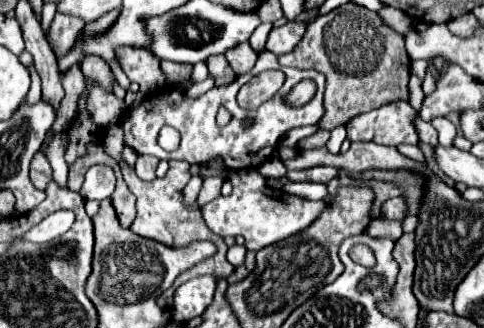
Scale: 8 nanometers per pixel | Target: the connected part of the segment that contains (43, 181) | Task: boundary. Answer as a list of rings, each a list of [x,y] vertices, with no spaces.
[[[49,131],[47,133],[47,139],[45,139],[45,143],[43,143],[43,147],[37,151],[37,155],[33,157],[33,161],[31,161],[31,181],[33,181],[33,185],[37,187],[37,189],[45,189],[47,187],[47,183],[51,181],[51,165],[49,165],[49,159],[47,159],[47,155],[45,155],[45,147],[47,147],[47,143],[51,141],[55,137],[55,133],[53,131]]]

